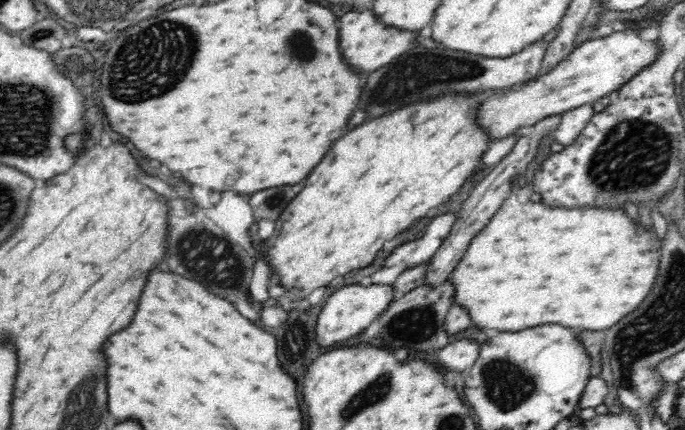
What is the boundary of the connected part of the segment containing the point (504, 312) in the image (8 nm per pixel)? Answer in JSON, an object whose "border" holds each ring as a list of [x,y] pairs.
{"border":[[[514,195],[508,196],[498,210],[494,212],[494,216],[486,222],[484,230],[476,232],[470,240],[468,250],[462,254],[462,258],[458,260],[458,266],[450,272],[450,284],[454,290],[454,304],[458,304],[460,308],[464,308],[470,316],[472,326],[480,328],[480,330],[500,330],[500,332],[520,332],[526,328],[536,328],[542,324],[558,324],[558,326],[566,326],[566,328],[580,328],[580,330],[600,330],[605,331],[610,328],[614,322],[618,322],[622,316],[626,316],[628,312],[632,312],[638,302],[642,302],[642,298],[648,294],[650,286],[654,284],[654,276],[656,276],[656,250],[658,250],[658,242],[656,238],[650,240],[650,236],[644,232],[644,228],[634,230],[634,224],[624,216],[624,210],[564,210],[564,208],[546,208],[540,202],[528,202],[528,204],[520,204]]]}

